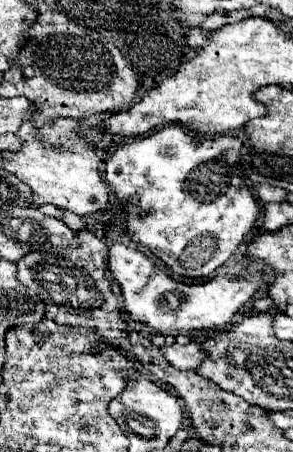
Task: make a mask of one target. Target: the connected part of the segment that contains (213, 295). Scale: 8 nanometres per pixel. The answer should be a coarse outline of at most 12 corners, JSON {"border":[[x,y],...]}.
{"border":[[112,244],[124,310],[160,334],[224,326],[262,272],[186,284]]}

